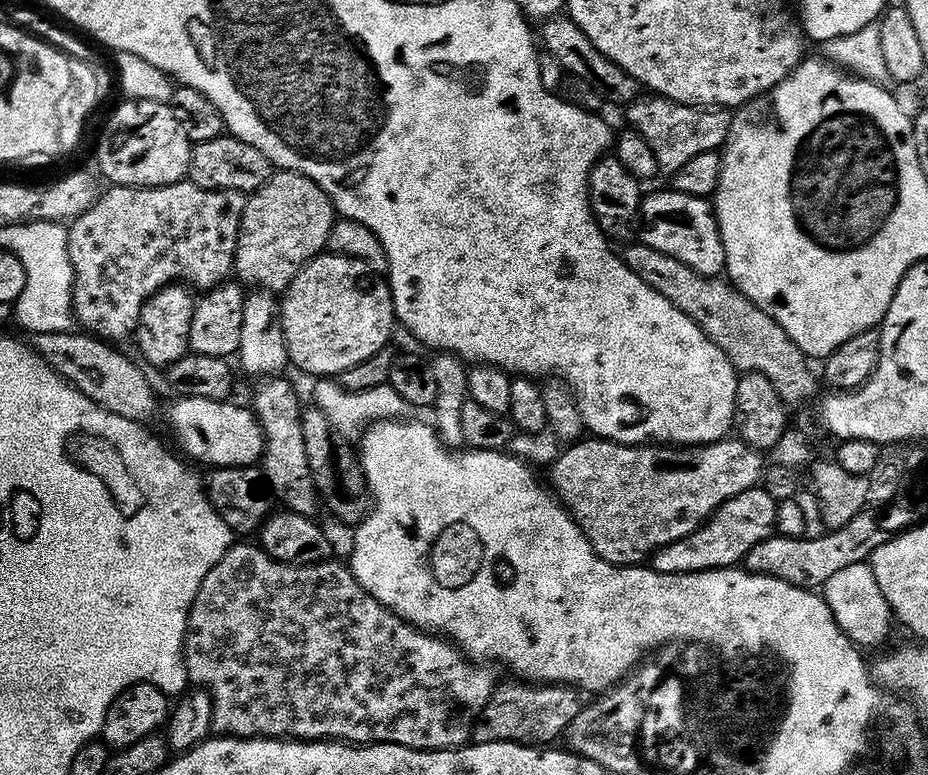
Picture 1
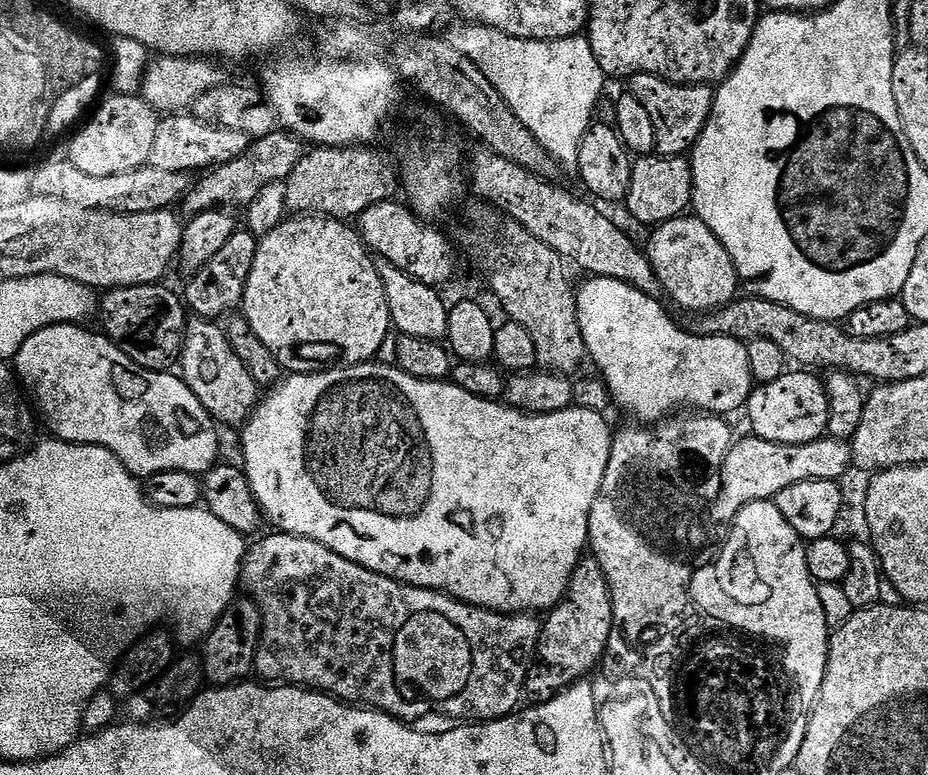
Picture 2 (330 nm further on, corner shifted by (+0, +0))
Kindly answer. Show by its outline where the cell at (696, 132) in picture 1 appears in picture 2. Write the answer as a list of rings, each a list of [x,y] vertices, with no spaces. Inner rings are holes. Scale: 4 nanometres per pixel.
[[[638,72],[630,80],[630,92],[650,116],[656,135],[655,151],[661,156],[691,153],[712,113],[713,89],[707,84],[674,84],[661,76]]]

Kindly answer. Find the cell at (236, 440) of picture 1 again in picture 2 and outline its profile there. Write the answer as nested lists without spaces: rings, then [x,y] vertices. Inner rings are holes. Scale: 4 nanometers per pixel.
[[[79,323],[58,324],[46,326],[44,329],[38,330],[32,337],[28,338],[22,344],[22,348],[18,350],[14,359],[14,371],[25,385],[26,383],[32,387],[31,399],[34,401],[35,407],[44,411],[44,416],[48,419],[48,424],[52,427],[52,432],[57,437],[57,441],[66,444],[97,444],[100,448],[106,447],[106,442],[116,442],[116,432],[122,430],[122,438],[136,438],[138,444],[144,444],[144,448],[152,448],[154,450],[154,460],[156,458],[164,458],[164,466],[156,460],[156,469],[150,470],[150,476],[159,472],[190,472],[193,474],[203,474],[217,463],[216,455],[220,452],[220,436],[216,433],[218,429],[217,421],[212,419],[210,413],[202,406],[202,402],[198,402],[198,398],[190,390],[190,386],[179,375],[172,372],[151,372],[142,366],[138,366],[131,360],[124,351],[116,344],[112,343],[107,336],[99,331],[91,332],[90,329],[84,328]]]

